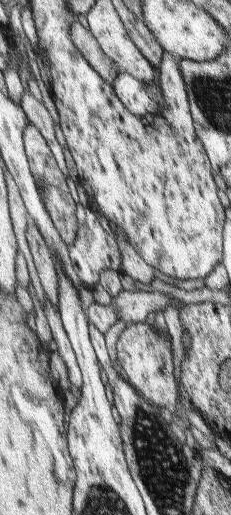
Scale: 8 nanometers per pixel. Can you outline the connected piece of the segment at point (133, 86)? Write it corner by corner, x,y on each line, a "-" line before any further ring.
119,71
112,83
118,99
124,104
126,111
133,112
139,118
144,115
159,116
160,106
157,105
144,90
144,85
126,72

